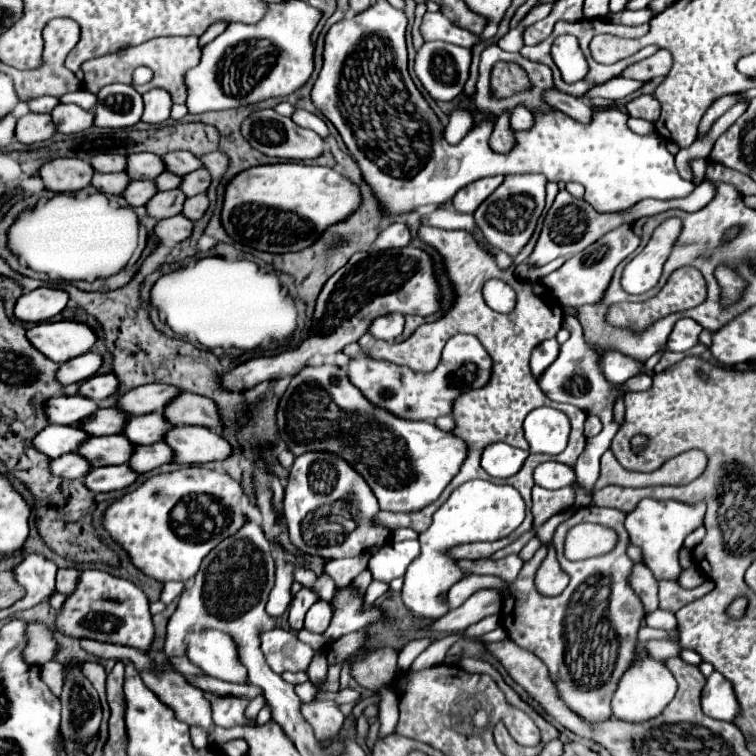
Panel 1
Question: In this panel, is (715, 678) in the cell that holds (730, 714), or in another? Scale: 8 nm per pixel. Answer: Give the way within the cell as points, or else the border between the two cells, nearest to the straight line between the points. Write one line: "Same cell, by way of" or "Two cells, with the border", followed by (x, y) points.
Same cell, by way of (718, 699)

